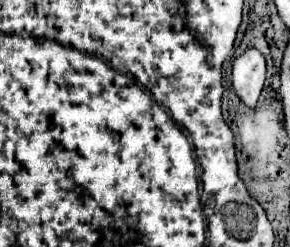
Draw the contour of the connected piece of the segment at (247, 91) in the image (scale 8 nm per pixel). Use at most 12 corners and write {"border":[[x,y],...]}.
{"border":[[245,50],[233,64],[233,90],[255,108],[265,58]]}

